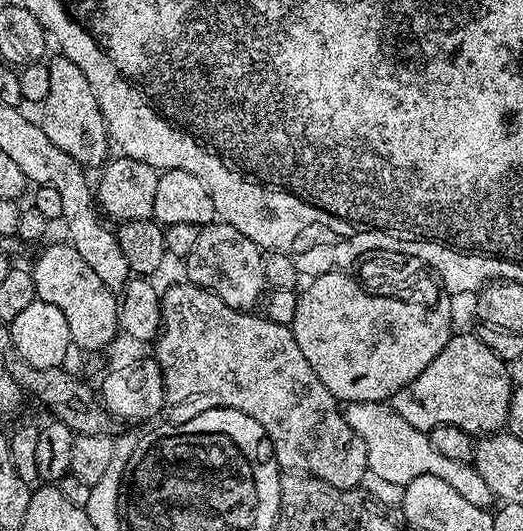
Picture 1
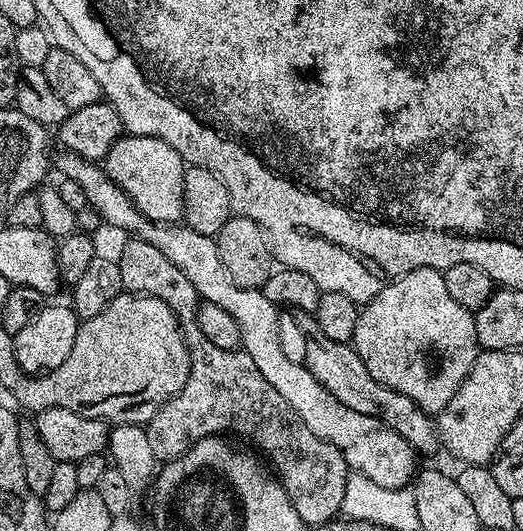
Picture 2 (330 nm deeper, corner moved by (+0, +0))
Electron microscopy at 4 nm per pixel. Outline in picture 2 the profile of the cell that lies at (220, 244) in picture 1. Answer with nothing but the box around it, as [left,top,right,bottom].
[294,312,441,454]

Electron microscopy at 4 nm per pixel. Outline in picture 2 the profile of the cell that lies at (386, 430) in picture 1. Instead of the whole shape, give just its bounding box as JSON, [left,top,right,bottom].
[60,151,418,488]

